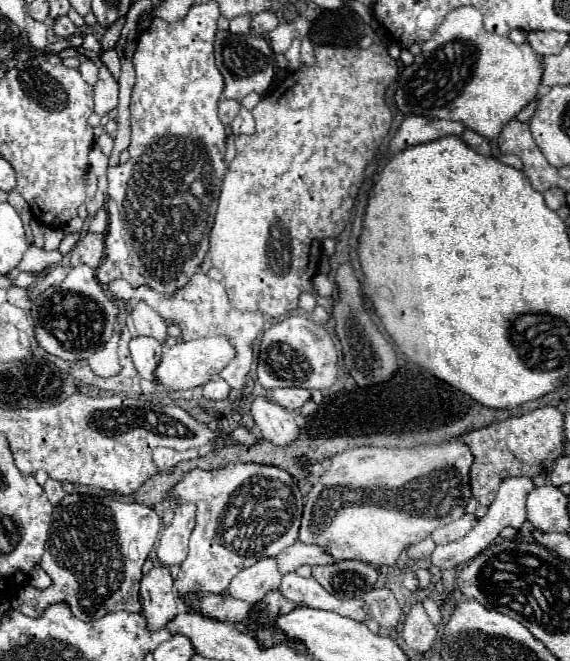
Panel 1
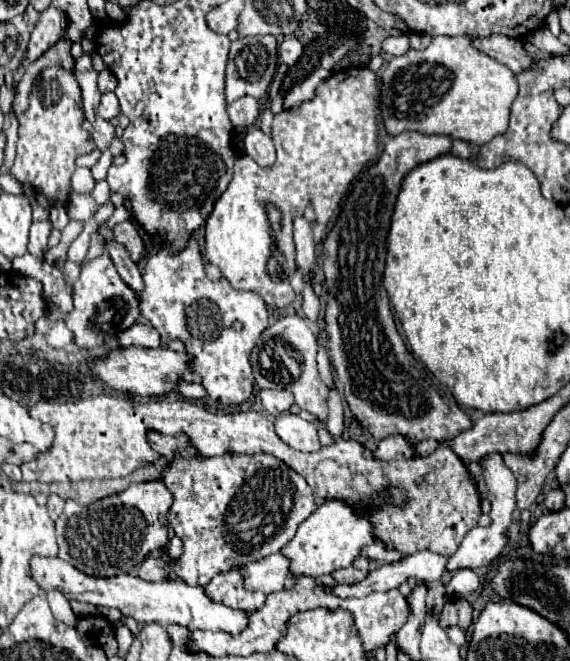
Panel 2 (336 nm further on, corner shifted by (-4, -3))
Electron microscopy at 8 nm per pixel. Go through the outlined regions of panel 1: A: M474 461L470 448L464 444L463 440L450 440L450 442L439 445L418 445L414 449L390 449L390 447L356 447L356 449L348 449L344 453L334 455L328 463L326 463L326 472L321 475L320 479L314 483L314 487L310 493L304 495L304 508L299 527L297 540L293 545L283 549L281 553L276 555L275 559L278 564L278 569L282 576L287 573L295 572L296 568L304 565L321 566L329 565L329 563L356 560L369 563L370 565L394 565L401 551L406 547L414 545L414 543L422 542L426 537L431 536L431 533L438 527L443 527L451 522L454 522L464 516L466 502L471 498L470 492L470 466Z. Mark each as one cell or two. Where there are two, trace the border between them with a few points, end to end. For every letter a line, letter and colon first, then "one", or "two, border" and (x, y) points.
A: two, border (296, 540), (317, 544), (334, 561)

